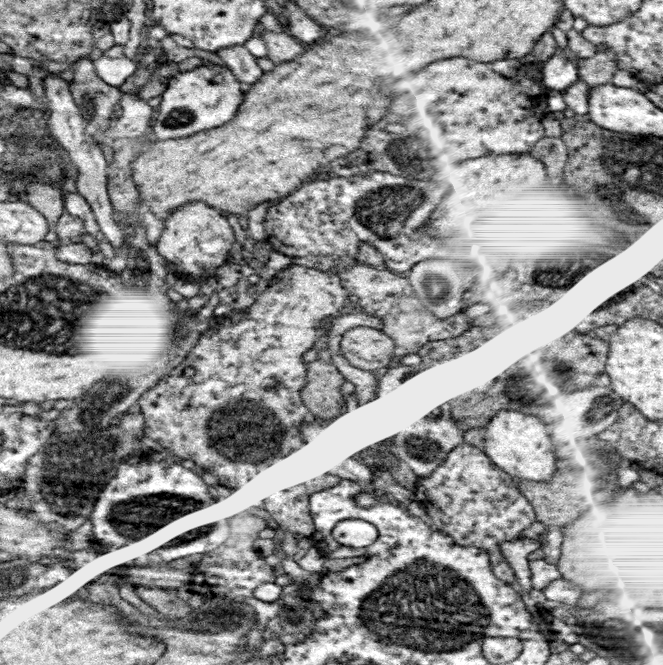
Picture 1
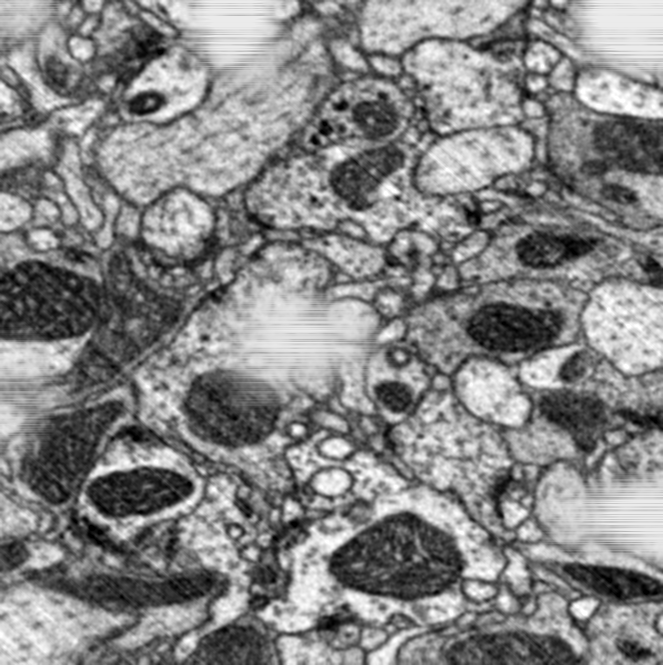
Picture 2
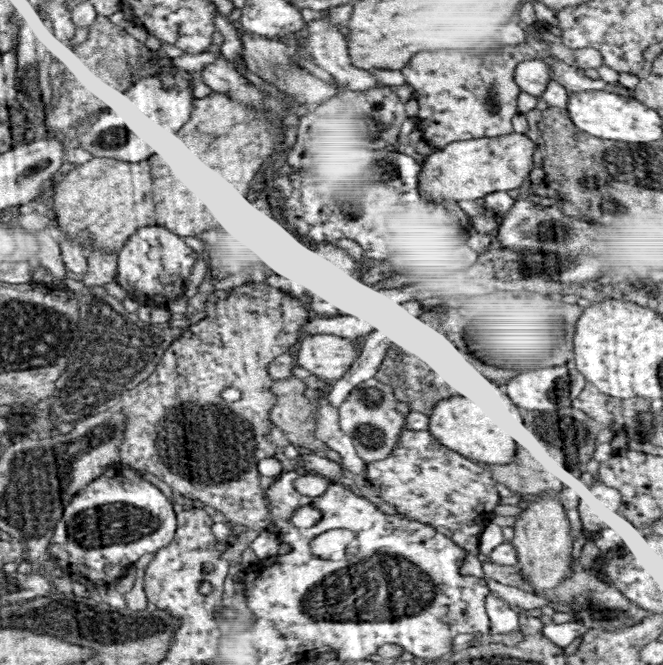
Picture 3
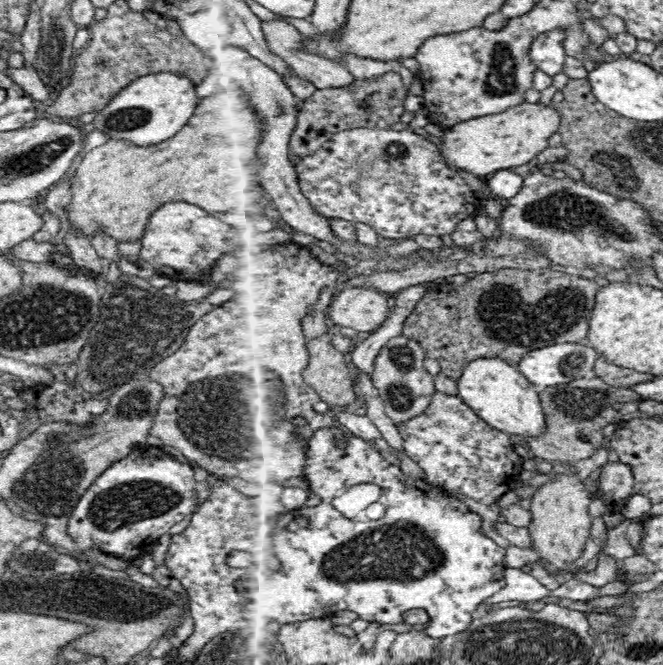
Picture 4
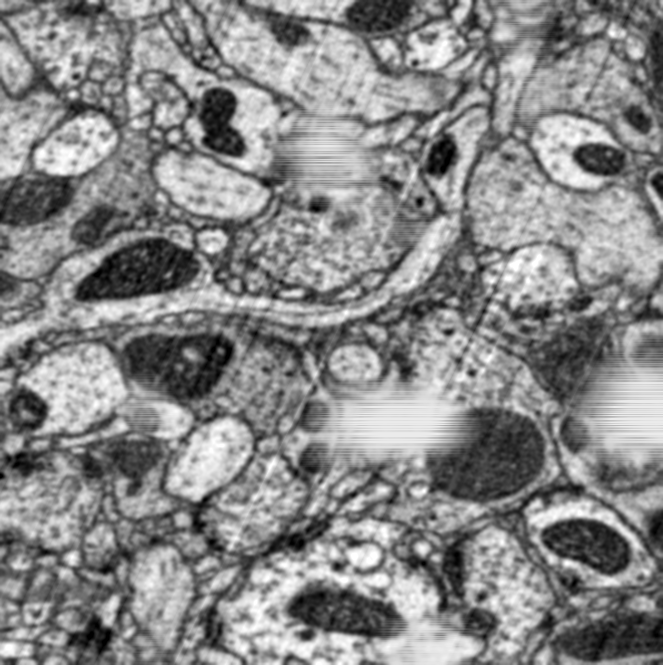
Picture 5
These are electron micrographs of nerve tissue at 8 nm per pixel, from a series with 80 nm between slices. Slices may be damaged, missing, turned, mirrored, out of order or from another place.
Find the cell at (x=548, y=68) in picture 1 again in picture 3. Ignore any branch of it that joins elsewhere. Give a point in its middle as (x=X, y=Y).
(x=530, y=78)

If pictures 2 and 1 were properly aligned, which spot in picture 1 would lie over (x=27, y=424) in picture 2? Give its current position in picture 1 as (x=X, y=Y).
(x=44, y=444)

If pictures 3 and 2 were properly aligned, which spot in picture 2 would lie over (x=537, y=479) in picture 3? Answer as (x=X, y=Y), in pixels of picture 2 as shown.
(x=557, y=453)

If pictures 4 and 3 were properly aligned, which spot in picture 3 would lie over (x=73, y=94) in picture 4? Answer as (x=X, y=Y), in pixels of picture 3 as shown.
(x=51, y=115)

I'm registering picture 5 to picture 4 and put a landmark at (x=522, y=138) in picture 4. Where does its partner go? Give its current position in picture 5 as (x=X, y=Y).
(x=197, y=191)

